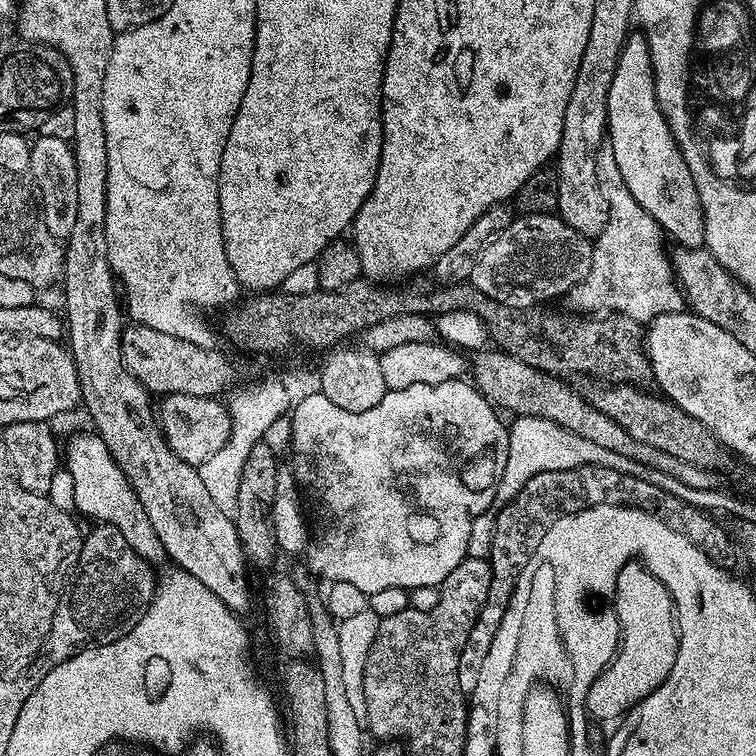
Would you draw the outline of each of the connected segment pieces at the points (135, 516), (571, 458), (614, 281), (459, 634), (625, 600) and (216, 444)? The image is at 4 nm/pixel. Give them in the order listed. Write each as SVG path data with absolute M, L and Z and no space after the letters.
M88 430L88 432L80 432L77 436L72 436L68 440L68 449L63 449L62 452L63 459L66 461L68 460L68 476L72 479L72 500L76 503L75 511L79 513L81 512L84 516L93 516L93 521L96 522L107 522L112 524L116 527L117 530L122 534L122 538L126 538L126 542L130 542L130 546L135 552L138 553L139 556L144 557L145 560L152 562L155 561L155 556L158 558L164 556L164 547L162 546L162 542L158 542L158 534L154 534L154 526L150 526L150 518L146 518L146 510L142 506L142 502L138 502L138 498L136 497L136 491L130 486L128 479L124 474L122 474L122 470L118 466L116 462L114 462L114 458L110 454L110 450L106 450L106 444L102 442L102 438L96 435L95 431Z
M516 416L513 421L508 428L508 457L499 486L499 491L503 495L505 492L505 497L515 496L534 474L542 474L546 470L570 470L583 464L593 464L613 468L622 474L638 472L637 465L627 457L614 450L606 450L606 446L590 442L590 438L582 438L570 430L559 428L553 420L537 416Z
M601 147L596 169L608 203L608 217L602 234L592 245L590 274L568 292L567 307L576 314L617 312L641 322L651 322L667 312L685 311L684 294L676 282L669 253L664 253L666 233L649 212L638 206L638 198L622 182L622 170L618 170L611 148Z
M468 556L458 566L454 566L454 570L450 570L450 574L438 586L440 597L436 600L436 605L429 612L423 612L420 608L409 606L403 608L398 614L390 614L381 619L378 626L378 634L374 638L374 646L370 646L370 654L366 658L366 668L364 670L364 697L366 698L366 728L369 733L372 732L380 739L380 742L396 742L401 738L404 740L410 736L416 736L416 740L420 740L420 668L436 668L436 672L452 672L452 668L458 670L458 659L456 658L456 648L462 648L466 642L466 638L470 634L470 630L476 621L476 615L480 613L481 606L486 602L486 594L490 590L490 578L492 577L492 568L489 566L487 559L479 560L473 556Z
M630 561L620 570L613 604L619 618L620 647L602 675L591 683L592 692L587 700L592 708L604 708L604 714L616 714L620 708L629 706L634 696L648 696L664 684L680 656L671 591L642 562Z
M168 394L158 404L158 427L170 450L187 464L205 464L232 436L232 417L219 399L190 394Z

